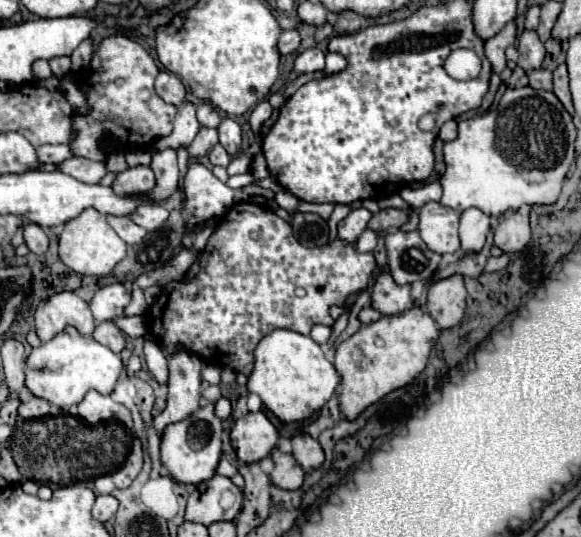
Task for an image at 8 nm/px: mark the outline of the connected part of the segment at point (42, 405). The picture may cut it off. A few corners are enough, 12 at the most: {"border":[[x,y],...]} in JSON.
{"border":[[40,398],[20,404],[18,414],[26,420],[50,414],[50,404]]}

